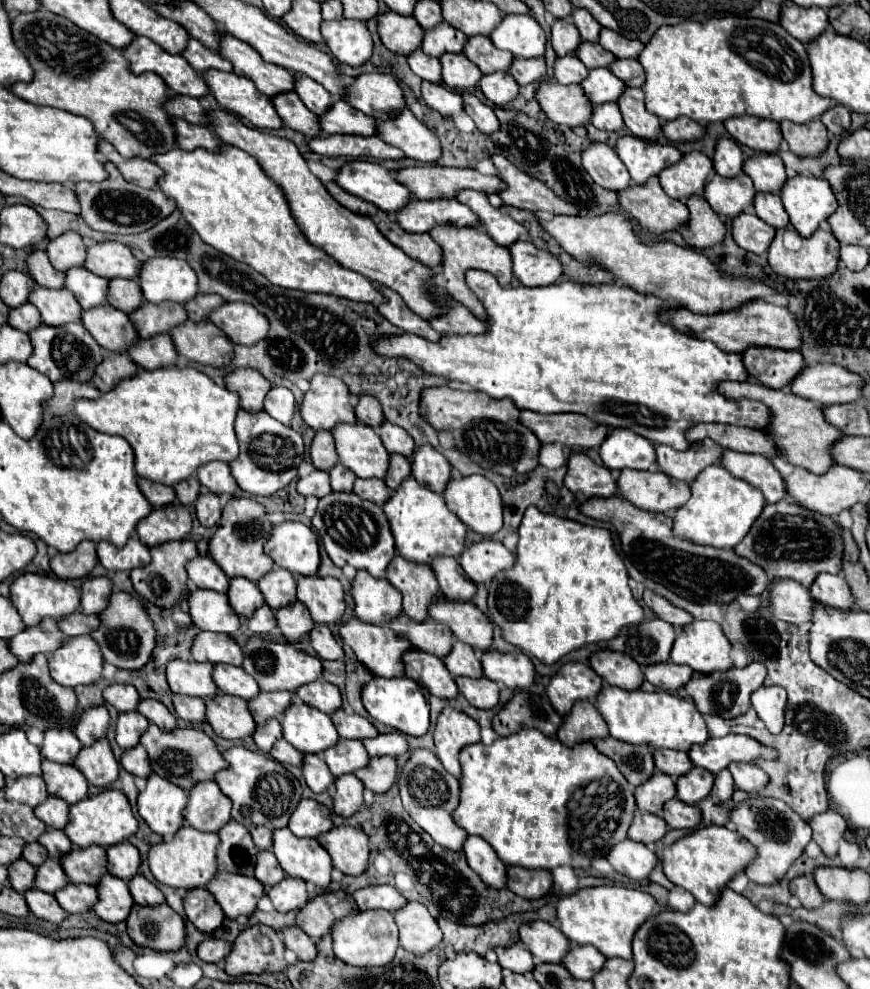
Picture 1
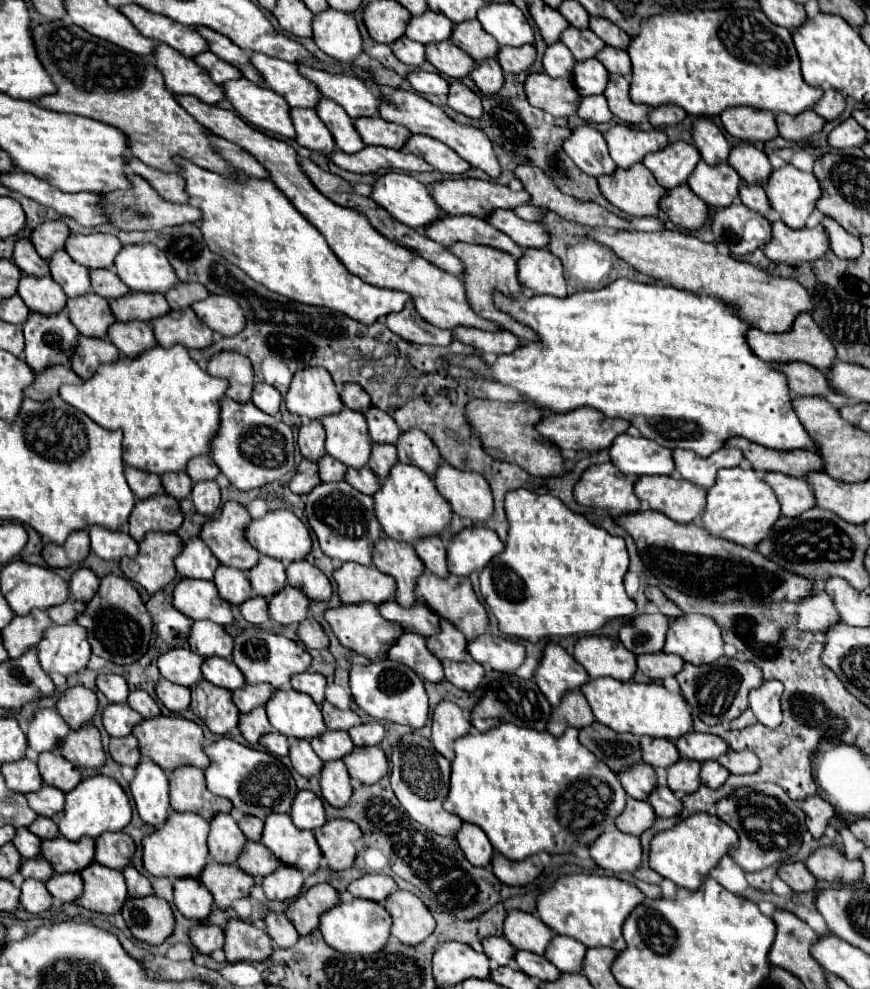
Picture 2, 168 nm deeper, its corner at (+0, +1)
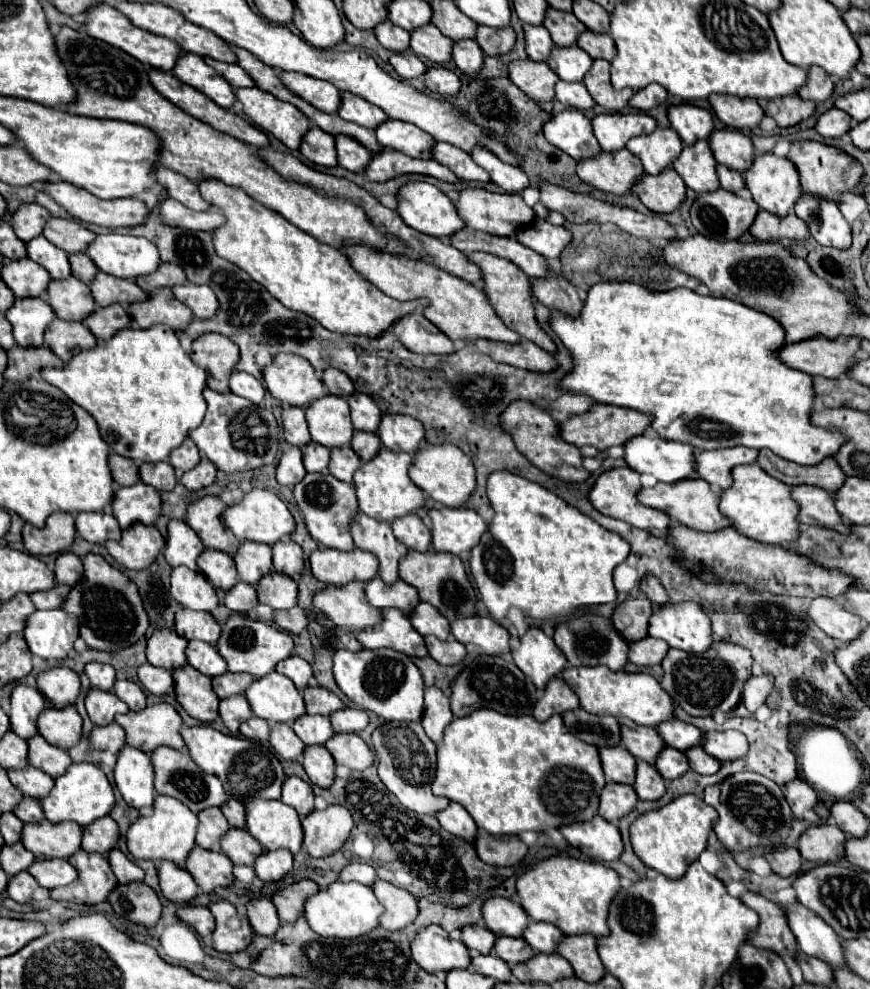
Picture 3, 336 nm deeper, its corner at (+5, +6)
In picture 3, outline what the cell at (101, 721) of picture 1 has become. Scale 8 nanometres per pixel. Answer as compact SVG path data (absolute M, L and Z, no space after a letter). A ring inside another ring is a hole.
M53 667L37 675L37 689L47 699L49 705L65 707L75 703L81 691L79 675L67 667Z

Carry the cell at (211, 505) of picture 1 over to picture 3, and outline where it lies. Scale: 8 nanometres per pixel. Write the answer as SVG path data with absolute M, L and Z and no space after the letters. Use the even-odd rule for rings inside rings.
M201 457L197 467L193 467L191 471L185 471L181 483L189 491L199 491L199 489L209 487L215 481L215 473L217 473L217 467L207 457Z

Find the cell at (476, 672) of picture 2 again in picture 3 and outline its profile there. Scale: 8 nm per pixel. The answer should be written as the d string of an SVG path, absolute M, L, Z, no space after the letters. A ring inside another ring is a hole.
M427 635L425 645L427 645L429 655L441 665L457 665L465 657L465 645L461 645L455 639L441 641L441 639L433 637L433 635Z

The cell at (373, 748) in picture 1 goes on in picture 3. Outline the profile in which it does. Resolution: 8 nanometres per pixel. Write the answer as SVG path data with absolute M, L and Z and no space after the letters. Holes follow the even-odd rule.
M351 707L333 711L329 719L331 719L331 727L335 733L355 733L355 731L365 729L369 723L369 717L365 711L351 709Z

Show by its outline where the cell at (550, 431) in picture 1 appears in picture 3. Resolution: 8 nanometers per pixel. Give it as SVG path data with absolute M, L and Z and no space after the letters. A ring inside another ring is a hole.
M595 405L591 411L573 415L569 421L561 423L561 437L577 447L593 445L599 451L605 451L613 445L625 445L625 441L643 435L643 431L651 425L651 415L633 411L633 409L623 409L623 407L613 407L613 405Z

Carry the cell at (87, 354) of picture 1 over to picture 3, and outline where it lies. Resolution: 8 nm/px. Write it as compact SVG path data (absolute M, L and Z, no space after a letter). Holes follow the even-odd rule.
M29 297L15 299L13 305L7 309L5 317L13 327L13 337L17 345L41 347L45 327L49 325L49 321L53 321L55 313L45 299Z

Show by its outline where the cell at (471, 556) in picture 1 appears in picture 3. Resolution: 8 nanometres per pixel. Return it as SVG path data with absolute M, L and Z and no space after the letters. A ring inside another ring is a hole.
M435 505L429 509L431 517L431 543L437 551L459 555L475 547L477 539L485 533L485 521L469 507Z

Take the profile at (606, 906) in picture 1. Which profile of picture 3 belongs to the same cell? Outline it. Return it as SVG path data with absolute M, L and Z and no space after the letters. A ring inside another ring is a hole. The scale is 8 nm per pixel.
M547 857L533 869L517 877L517 897L525 913L533 921L547 921L559 927L565 935L591 933L595 937L609 935L605 913L609 911L611 897L619 891L619 875L601 863L575 857Z

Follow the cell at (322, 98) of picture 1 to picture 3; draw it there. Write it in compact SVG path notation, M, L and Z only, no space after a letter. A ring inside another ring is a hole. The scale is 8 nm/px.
M337 139L339 165L351 173L363 173L371 161L371 153L351 139Z

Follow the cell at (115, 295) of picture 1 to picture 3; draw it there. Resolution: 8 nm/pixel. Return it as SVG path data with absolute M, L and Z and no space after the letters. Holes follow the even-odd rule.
M69 253L69 263L71 263L71 273L83 283L89 283L97 273L97 267L93 267L93 261L89 259L87 253Z

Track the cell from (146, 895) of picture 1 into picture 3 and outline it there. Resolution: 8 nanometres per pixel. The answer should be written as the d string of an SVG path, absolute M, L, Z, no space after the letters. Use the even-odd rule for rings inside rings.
M111 849L107 855L111 869L115 873L115 877L119 879L119 883L129 883L129 881L141 881L143 879L143 869L137 867L131 859L127 859L127 855L123 855L119 849Z

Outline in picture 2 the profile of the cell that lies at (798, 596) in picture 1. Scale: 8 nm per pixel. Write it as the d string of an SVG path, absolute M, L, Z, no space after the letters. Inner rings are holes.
M814 588L810 596L798 602L796 616L798 616L798 628L808 632L824 632L828 624L834 624L840 620L832 604L832 598L820 588Z

